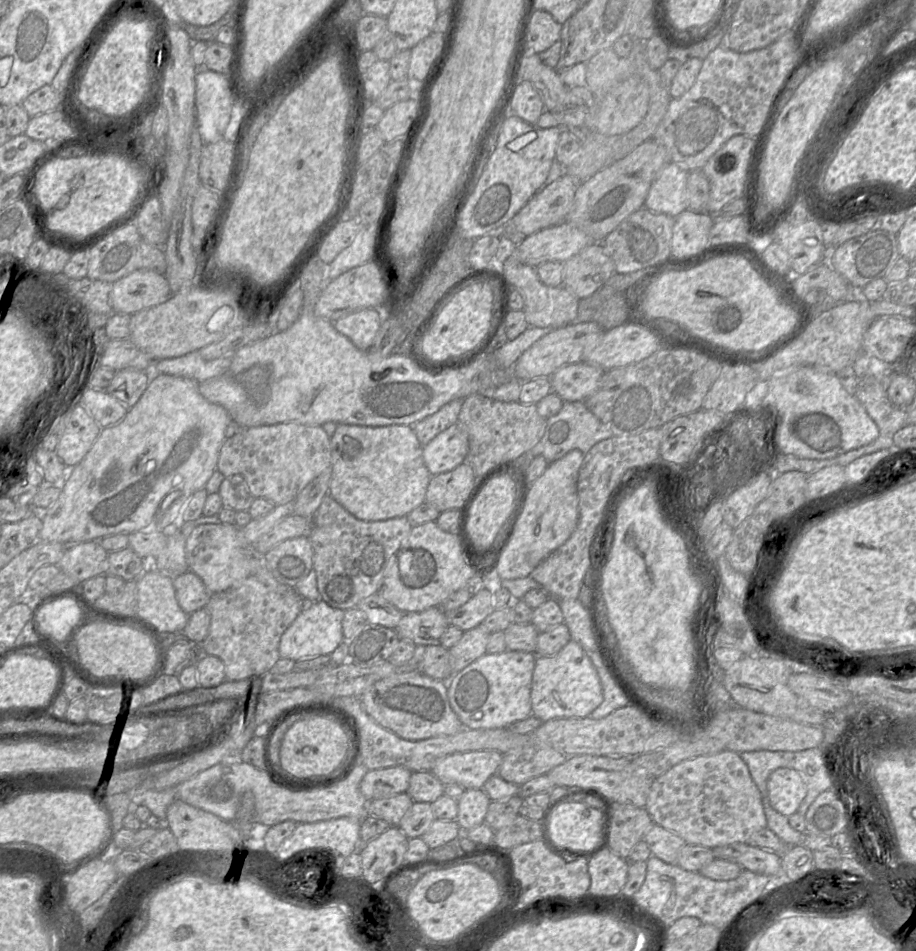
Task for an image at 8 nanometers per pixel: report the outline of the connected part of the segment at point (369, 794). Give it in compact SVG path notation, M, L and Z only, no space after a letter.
M403 766L368 770L359 790L369 802L407 792L412 772Z

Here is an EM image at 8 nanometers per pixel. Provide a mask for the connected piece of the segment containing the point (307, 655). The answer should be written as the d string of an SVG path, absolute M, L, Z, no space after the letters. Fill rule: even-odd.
M323 600L305 603L300 614L287 628L279 642L279 655L283 659L299 660L312 659L331 653L344 641L342 620L345 610L333 608Z

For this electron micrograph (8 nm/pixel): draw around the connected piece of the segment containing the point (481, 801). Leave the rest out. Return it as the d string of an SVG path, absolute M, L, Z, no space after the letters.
M466 789L457 801L456 821L463 831L468 831L484 822L490 799L483 789Z

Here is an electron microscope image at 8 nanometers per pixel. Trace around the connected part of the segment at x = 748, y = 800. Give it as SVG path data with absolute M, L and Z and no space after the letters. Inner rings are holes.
M724 750L680 762L655 778L645 809L653 823L675 833L686 844L710 849L746 843L755 832L767 827L761 793L740 753Z

